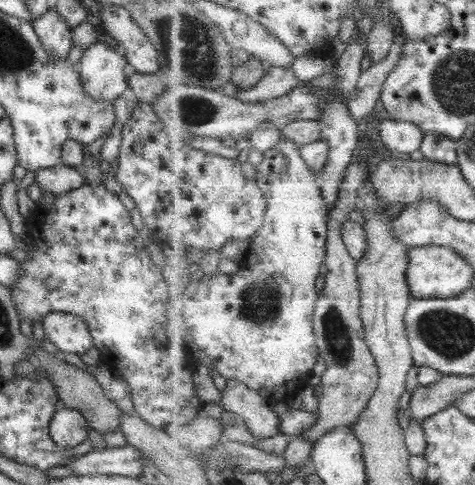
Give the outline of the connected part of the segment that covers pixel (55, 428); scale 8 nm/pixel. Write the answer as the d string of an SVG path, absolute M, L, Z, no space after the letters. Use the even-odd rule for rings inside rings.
M64 408L55 411L48 424L48 435L59 448L73 448L88 436L88 424L80 412Z

